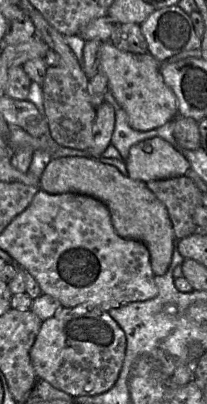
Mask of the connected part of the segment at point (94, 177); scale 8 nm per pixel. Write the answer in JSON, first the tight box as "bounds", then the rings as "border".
{"bounds":[40,157,174,275],"border":[[[86,157],[53,158],[47,164],[40,178],[40,188],[49,194],[75,193],[96,198],[109,209],[115,231],[123,238],[133,239],[146,245],[150,253],[154,275],[164,275],[172,261],[174,250],[174,230],[165,205],[147,187],[145,182],[124,176],[117,168],[103,164],[99,159]]]}

